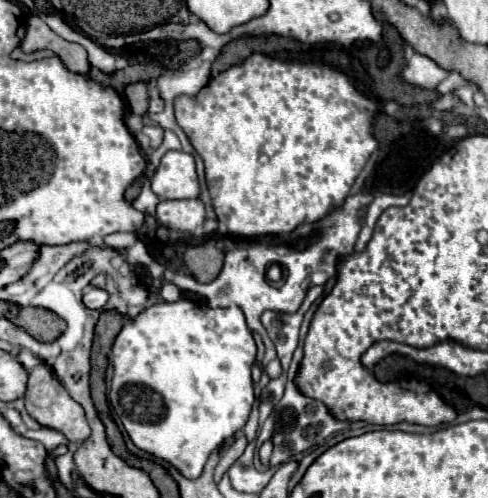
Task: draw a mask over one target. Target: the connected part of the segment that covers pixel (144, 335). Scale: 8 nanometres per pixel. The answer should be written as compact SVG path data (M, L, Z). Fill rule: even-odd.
M185 298L173 304L157 302L129 320L113 344L109 402L135 446L167 460L179 468L183 476L197 478L209 454L217 450L223 440L241 430L251 414L255 400L251 366L255 356L257 346L241 308L209 308Z

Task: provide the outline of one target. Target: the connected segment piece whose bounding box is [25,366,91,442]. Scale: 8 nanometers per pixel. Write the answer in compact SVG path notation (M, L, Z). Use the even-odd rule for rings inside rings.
M35 366L29 372L29 384L27 384L27 392L25 392L25 408L41 426L47 426L47 428L53 428L53 430L65 434L69 442L83 442L91 434L91 428L85 420L83 406L77 404L75 400L71 400L65 386L53 376L51 368L47 368L47 366Z

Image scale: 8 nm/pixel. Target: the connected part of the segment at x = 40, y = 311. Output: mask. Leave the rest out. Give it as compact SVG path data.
M25 308L25 322L15 324L35 336L39 342L53 342L67 328L65 320L57 318L55 312L45 308Z

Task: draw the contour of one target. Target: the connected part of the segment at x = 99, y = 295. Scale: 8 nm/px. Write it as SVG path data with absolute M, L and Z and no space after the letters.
M89 286L85 292L83 292L83 302L87 308L91 310L103 310L105 304L109 300L109 294L101 288L95 288L95 286Z

